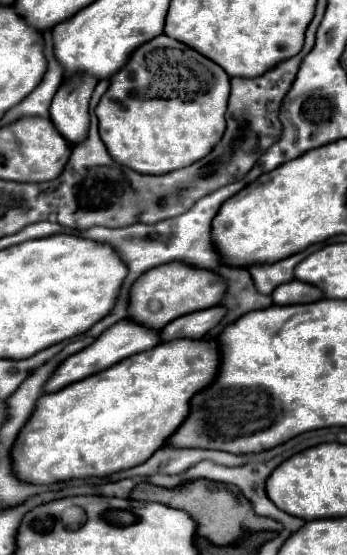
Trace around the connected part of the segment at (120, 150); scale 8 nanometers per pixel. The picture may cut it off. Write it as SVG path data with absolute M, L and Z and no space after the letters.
M158 35L156 39L138 47L126 67L110 79L110 87L94 111L100 121L100 139L116 163L122 163L124 167L130 167L142 175L162 175L188 167L190 163L206 157L222 139L226 131L224 113L228 95L230 77L220 65L186 47L184 43L178 43L166 35Z

